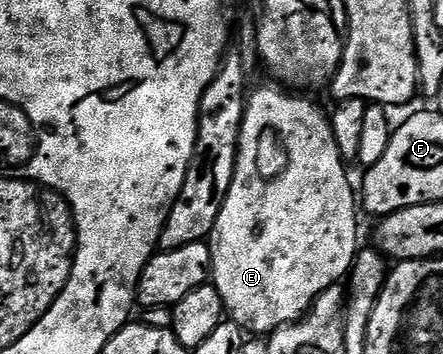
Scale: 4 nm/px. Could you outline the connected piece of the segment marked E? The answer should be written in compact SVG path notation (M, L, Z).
M285 87L258 88L249 93L246 102L246 113L242 119L240 142L238 143L238 161L232 178L232 186L224 198L224 206L216 218L216 226L210 231L208 243L210 246L210 266L214 289L226 307L226 316L239 328L250 334L269 334L286 324L292 324L302 319L316 302L316 298L324 290L335 287L338 279L345 277L354 266L354 258L360 251L358 244L358 212L356 207L356 192L350 189L350 180L346 177L347 165L336 146L336 138L332 134L329 115L318 104L305 100L305 95L291 94Z

